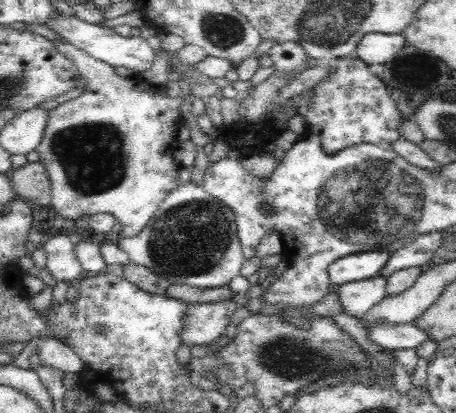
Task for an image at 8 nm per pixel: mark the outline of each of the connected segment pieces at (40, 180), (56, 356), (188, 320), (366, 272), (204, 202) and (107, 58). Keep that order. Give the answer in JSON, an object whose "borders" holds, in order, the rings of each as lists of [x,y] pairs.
{"borders":[[[[29,162],[12,170],[10,180],[19,199],[31,201],[42,209],[51,209],[51,183],[40,162]]],[[[52,336],[30,340],[8,365],[33,371],[36,371],[39,366],[49,366],[65,373],[72,372],[72,374],[82,371],[80,357],[68,345]]],[[[225,300],[216,303],[189,304],[184,314],[184,326],[182,326],[183,343],[193,346],[206,347],[220,336],[224,336],[224,330],[232,317],[238,304]]],[[[360,252],[336,260],[328,270],[331,284],[348,284],[380,276],[380,271],[388,263],[388,252]]],[[[192,182],[170,192],[152,216],[152,220],[136,236],[119,238],[117,245],[128,254],[132,265],[142,266],[165,278],[169,283],[198,288],[220,288],[228,285],[232,278],[239,275],[245,262],[232,209],[204,191],[203,186]]],[[[63,11],[61,15],[52,18],[46,26],[58,33],[68,43],[87,52],[92,58],[100,60],[117,69],[130,69],[133,72],[144,73],[152,68],[155,51],[142,37],[124,37],[118,35],[112,27],[84,22]]]]}

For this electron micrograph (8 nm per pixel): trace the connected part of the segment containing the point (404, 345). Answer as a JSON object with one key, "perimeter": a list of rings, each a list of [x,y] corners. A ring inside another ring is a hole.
{"perimeter":[[[414,323],[406,324],[372,324],[366,326],[368,338],[372,342],[390,351],[414,349],[424,342],[428,342],[428,333]]]}

